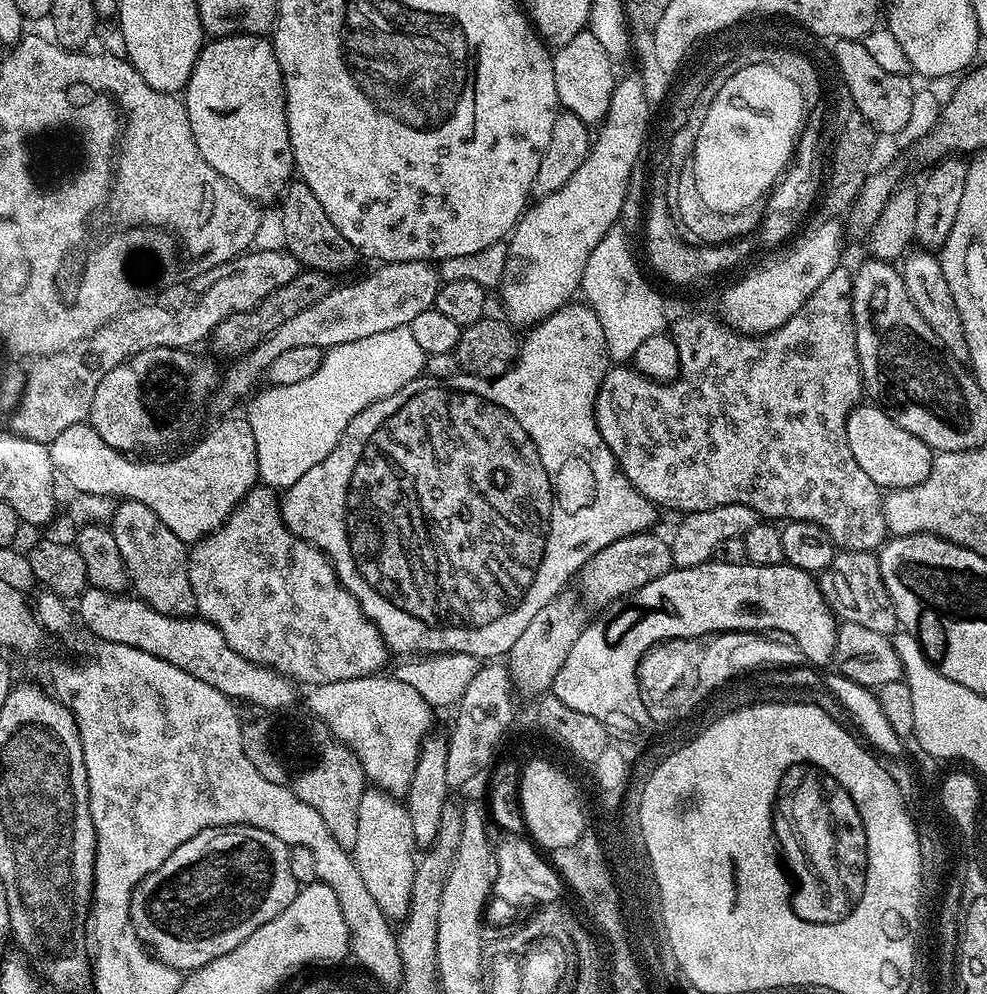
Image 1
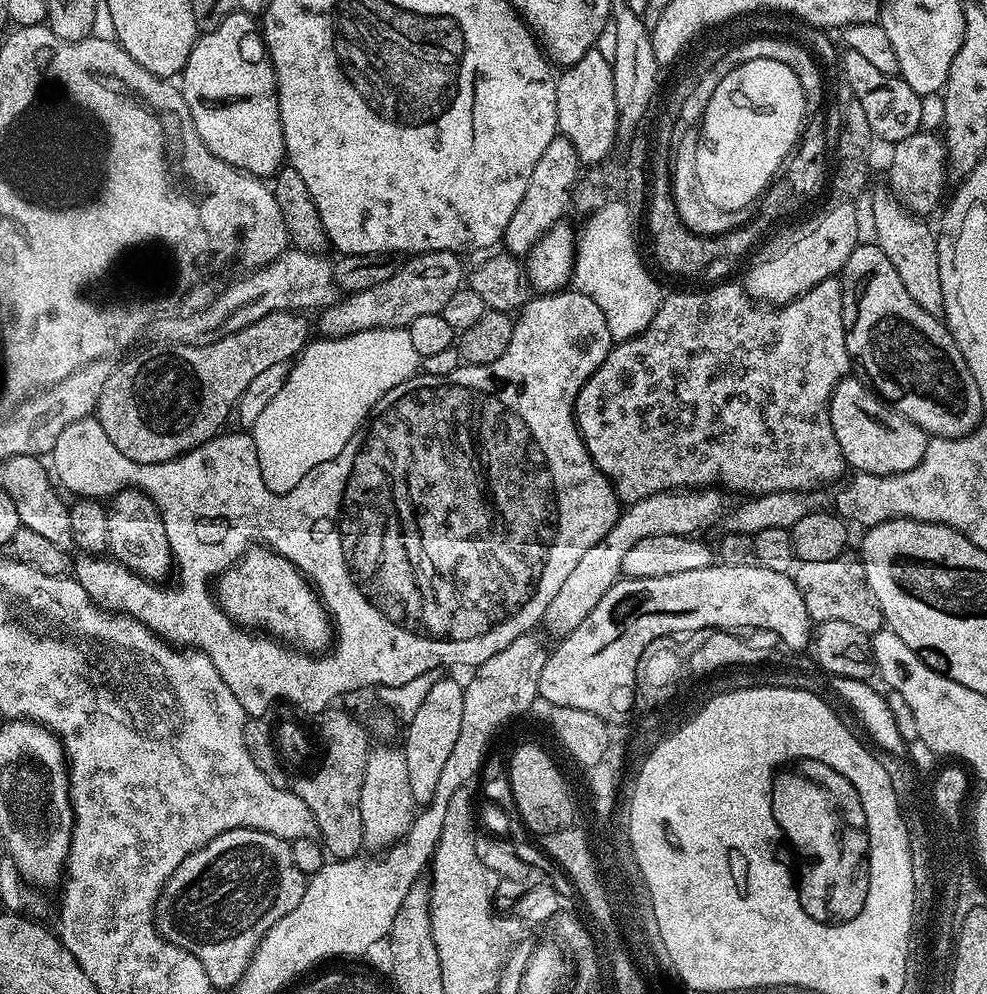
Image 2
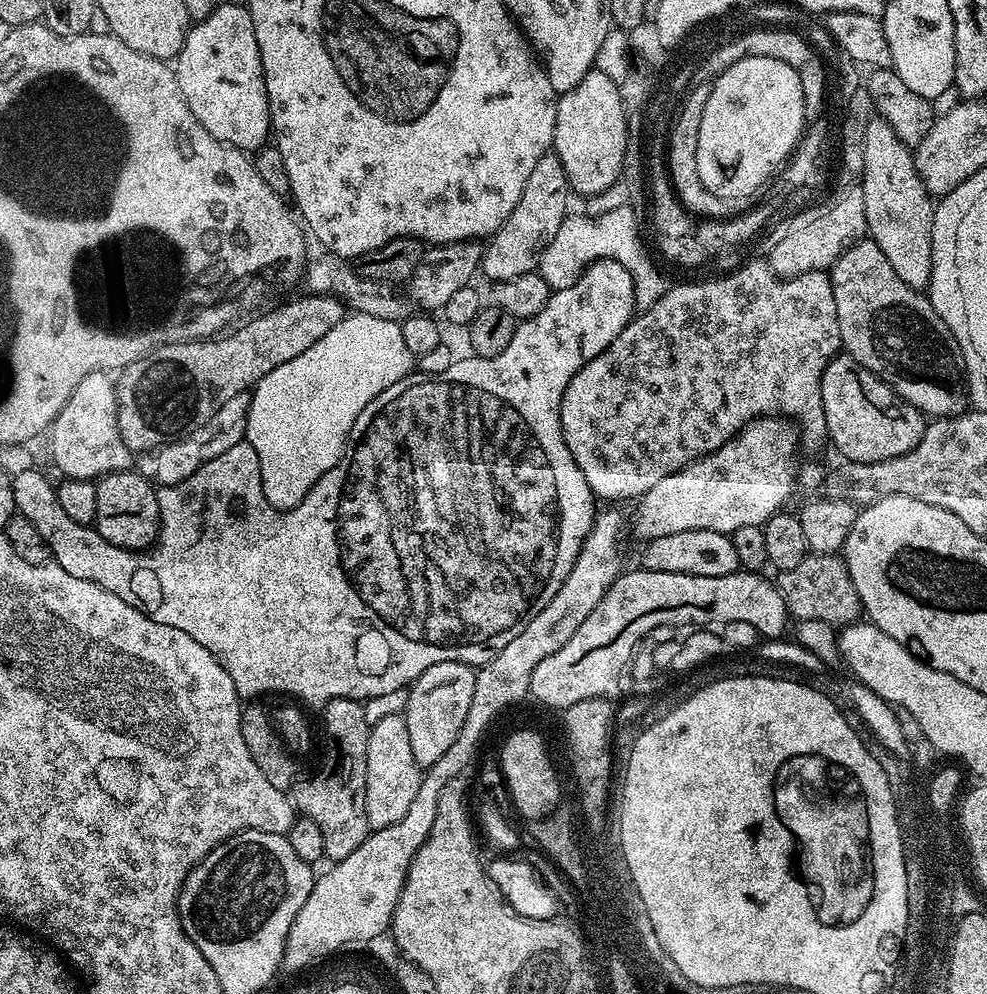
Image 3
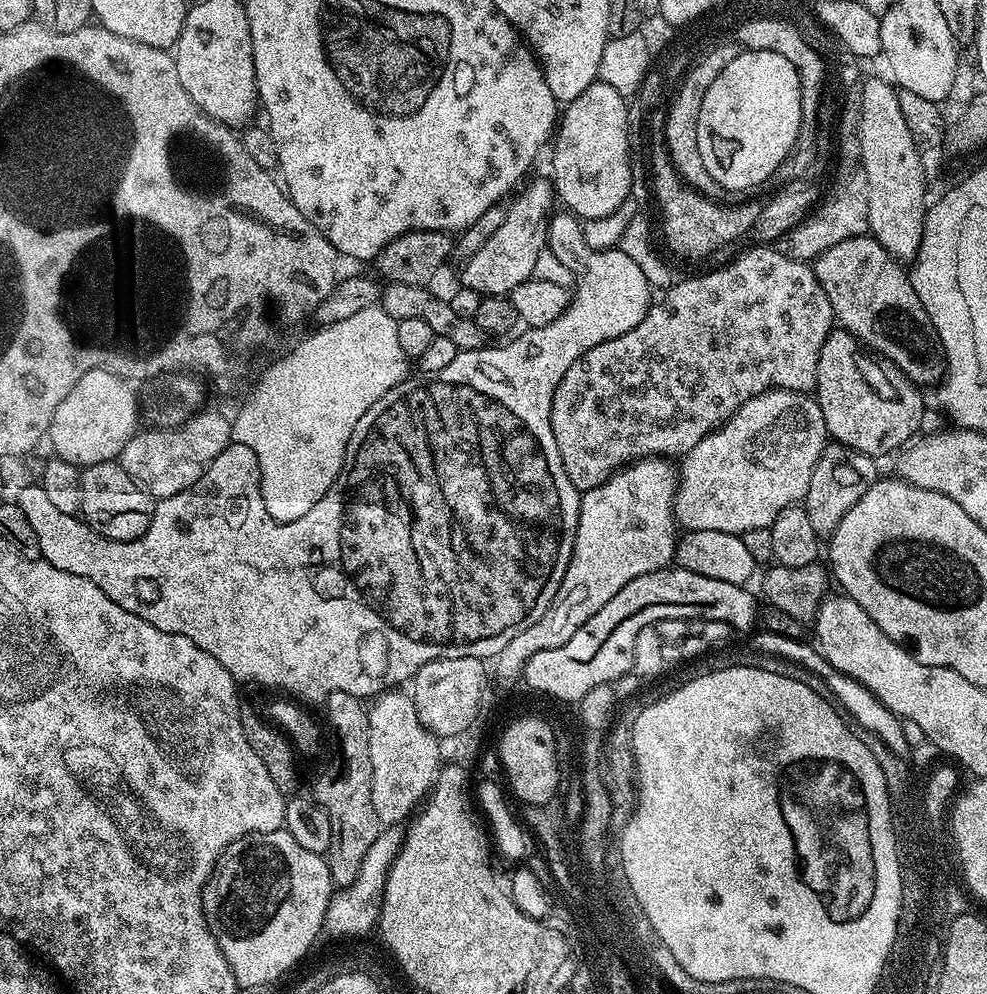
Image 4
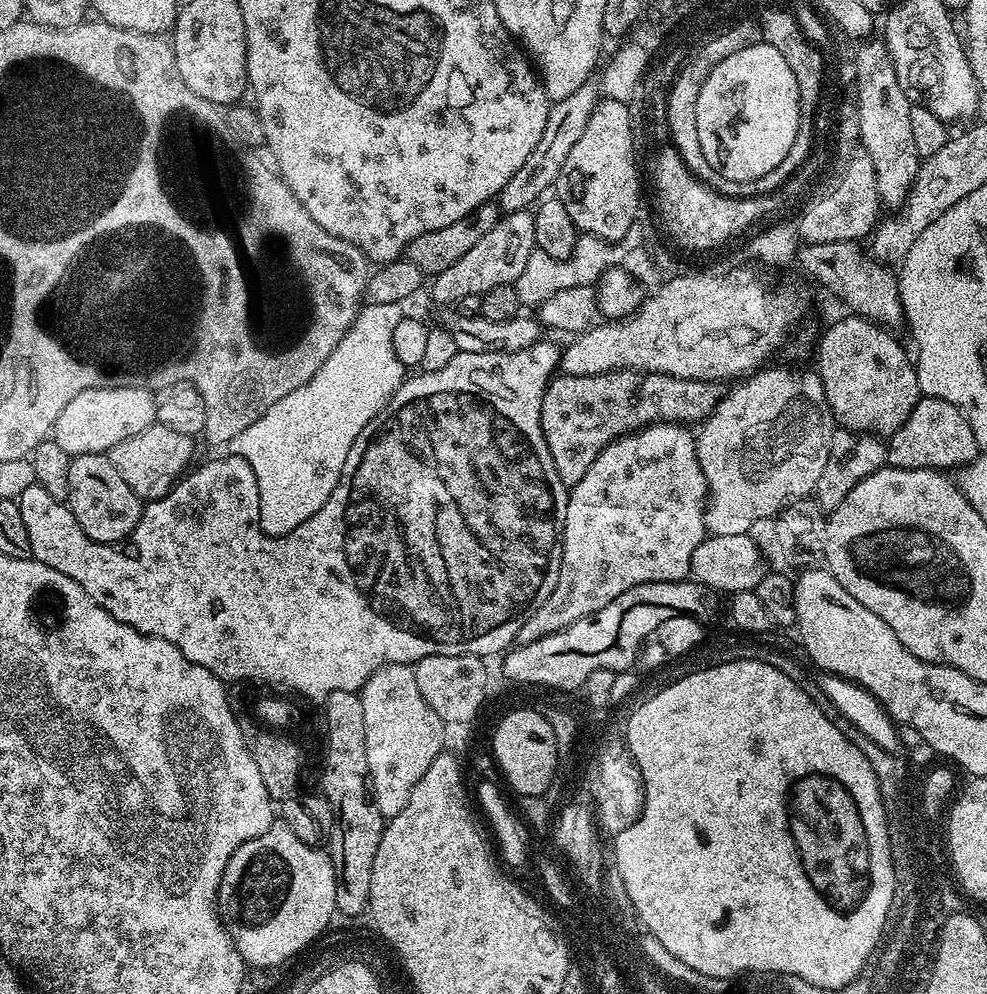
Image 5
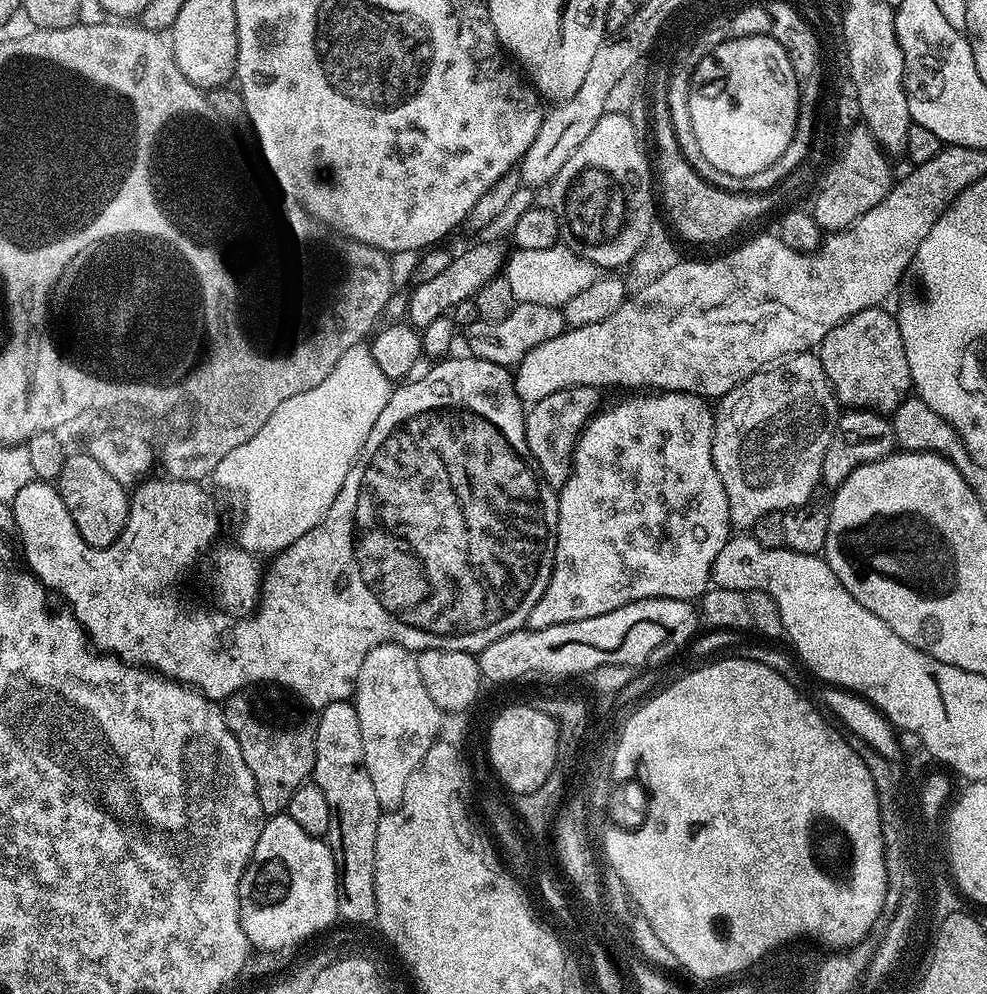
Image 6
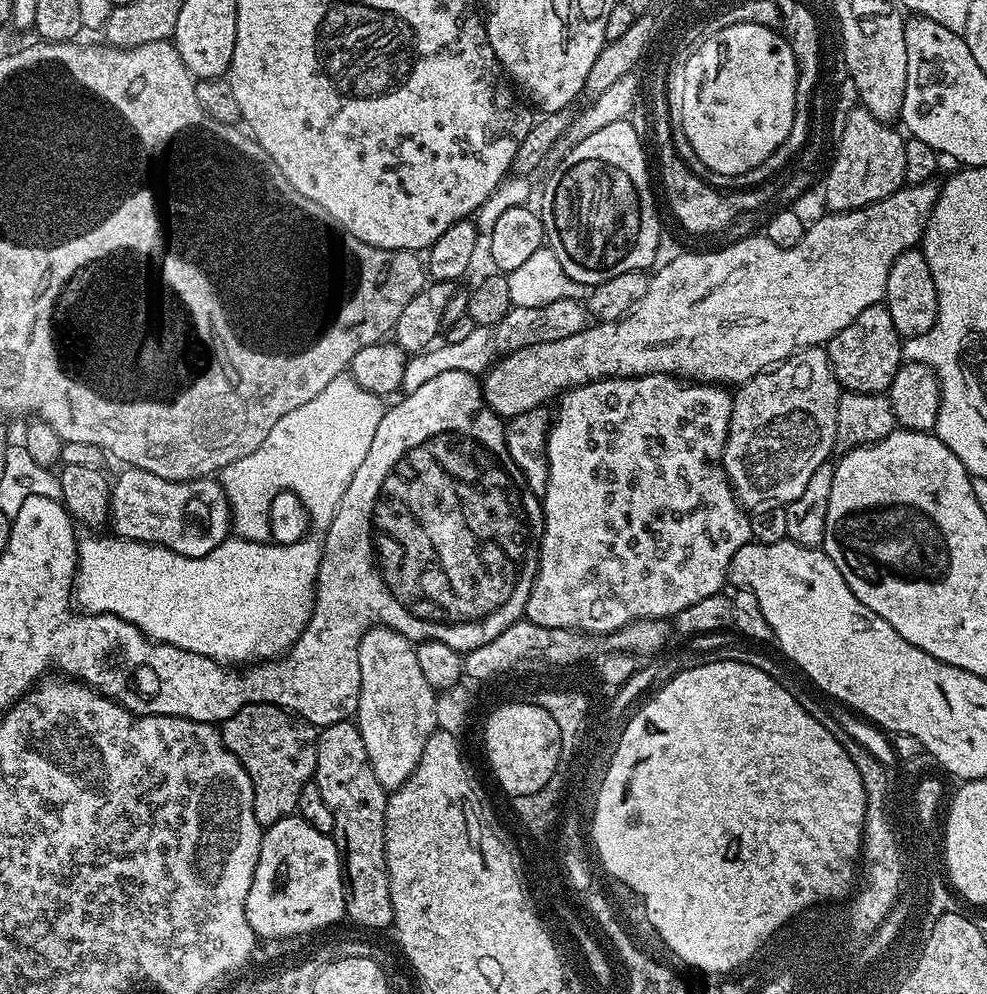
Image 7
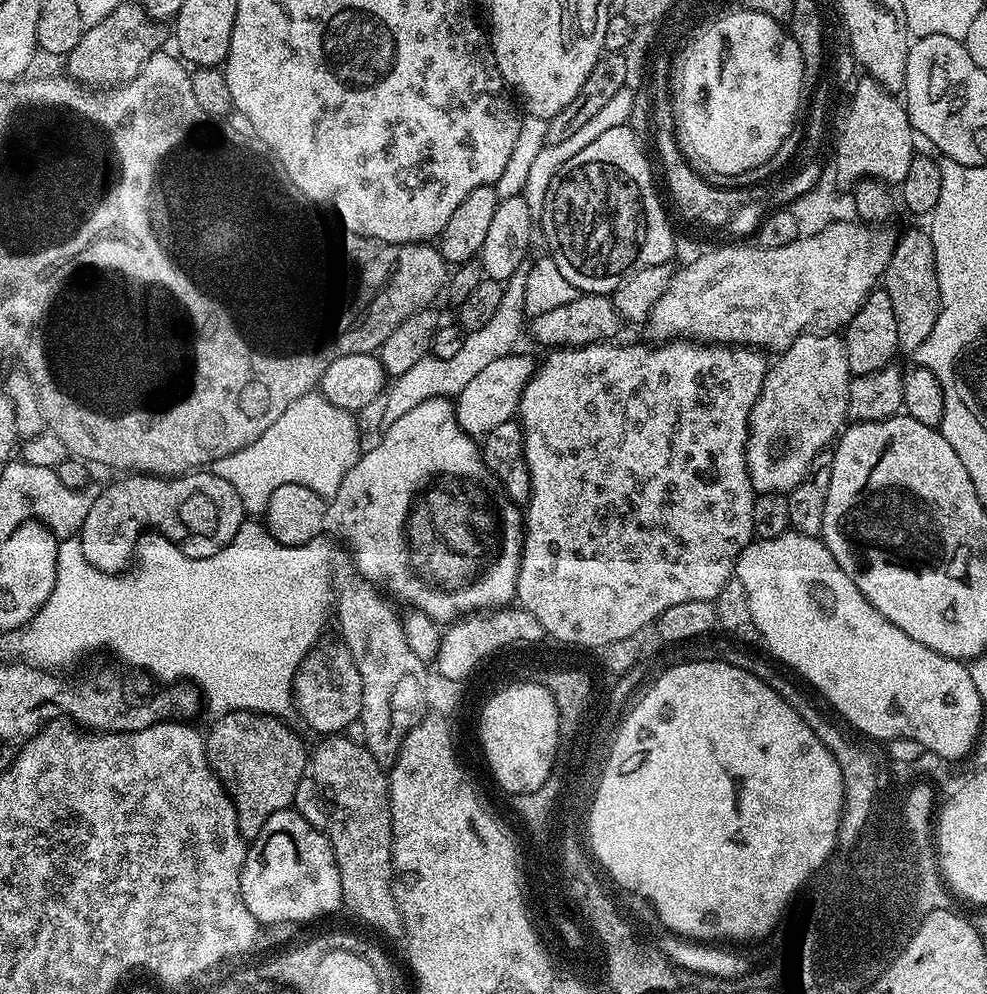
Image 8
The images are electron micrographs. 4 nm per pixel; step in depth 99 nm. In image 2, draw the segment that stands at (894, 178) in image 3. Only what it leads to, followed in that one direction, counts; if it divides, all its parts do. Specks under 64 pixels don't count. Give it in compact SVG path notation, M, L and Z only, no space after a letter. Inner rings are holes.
M891 191L872 192L874 227L877 230L875 243L879 244L882 254L890 258L894 270L898 270L898 278L902 278L902 286L910 293L910 298L926 310L926 314L938 317L944 315L944 295L942 294L942 274L938 274L937 233L928 225L927 219L921 218L900 203L899 196Z

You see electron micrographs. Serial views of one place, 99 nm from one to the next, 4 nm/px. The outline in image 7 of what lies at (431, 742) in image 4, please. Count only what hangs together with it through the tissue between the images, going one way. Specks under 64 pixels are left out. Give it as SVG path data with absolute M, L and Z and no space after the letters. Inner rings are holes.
M373 626L364 633L360 640L360 697L355 711L359 715L368 716L368 721L362 724L362 728L368 742L368 761L372 763L380 784L399 786L407 780L409 772L415 770L428 737L438 728L435 714L437 695L437 690L426 682L413 641L393 628L383 626Z

